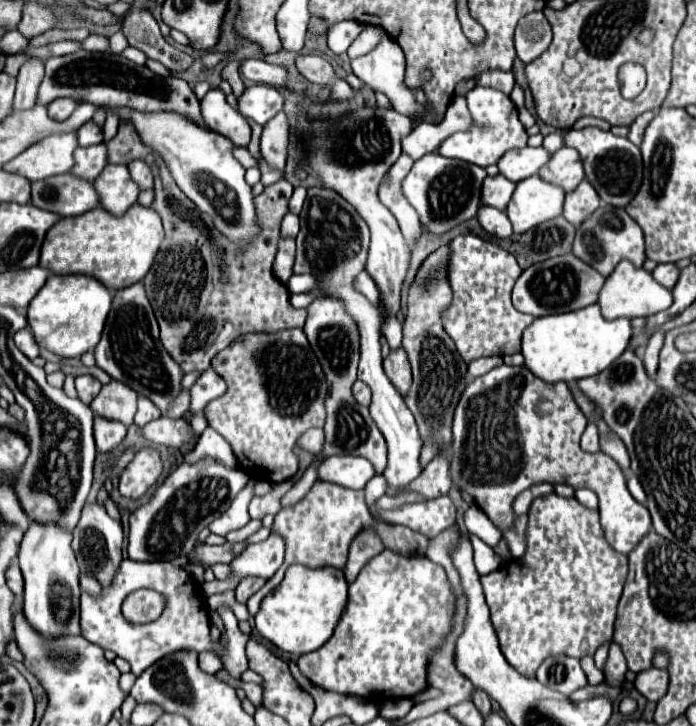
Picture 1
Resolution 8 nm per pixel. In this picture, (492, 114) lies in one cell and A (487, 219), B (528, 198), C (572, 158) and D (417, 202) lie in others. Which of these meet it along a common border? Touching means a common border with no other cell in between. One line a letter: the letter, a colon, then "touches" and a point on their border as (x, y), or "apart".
A: apart
B: apart
C: apart
D: touches (461, 160)

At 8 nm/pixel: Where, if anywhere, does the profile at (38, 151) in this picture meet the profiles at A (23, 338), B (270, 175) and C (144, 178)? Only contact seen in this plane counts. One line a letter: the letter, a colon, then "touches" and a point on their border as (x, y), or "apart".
A: apart
B: apart
C: apart

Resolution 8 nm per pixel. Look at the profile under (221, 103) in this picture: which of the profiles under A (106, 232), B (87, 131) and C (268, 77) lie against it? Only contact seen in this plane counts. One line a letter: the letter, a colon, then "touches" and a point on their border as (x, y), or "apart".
A: apart
B: apart
C: apart

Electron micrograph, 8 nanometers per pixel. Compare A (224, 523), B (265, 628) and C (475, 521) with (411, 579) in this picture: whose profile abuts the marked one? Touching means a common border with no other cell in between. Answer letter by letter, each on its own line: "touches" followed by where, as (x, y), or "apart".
A: apart
B: touches (335, 626)
C: apart

